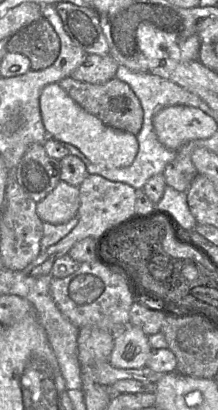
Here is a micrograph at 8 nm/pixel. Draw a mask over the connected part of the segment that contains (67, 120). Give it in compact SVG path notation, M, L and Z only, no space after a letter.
M58 83L47 85L39 97L42 123L55 140L77 147L92 163L103 168L125 168L134 161L139 144L136 135L113 129L86 112Z

